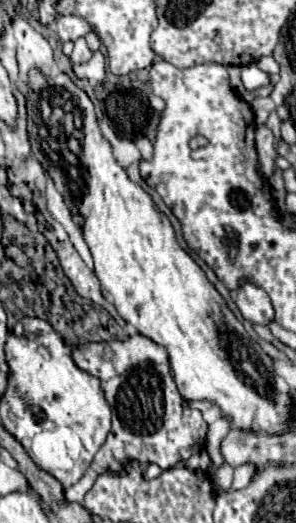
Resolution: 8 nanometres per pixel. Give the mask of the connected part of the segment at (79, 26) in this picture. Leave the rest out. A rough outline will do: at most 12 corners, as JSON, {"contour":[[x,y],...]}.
{"contour":[[59,16],[55,30],[63,42],[91,32],[77,16]]}

